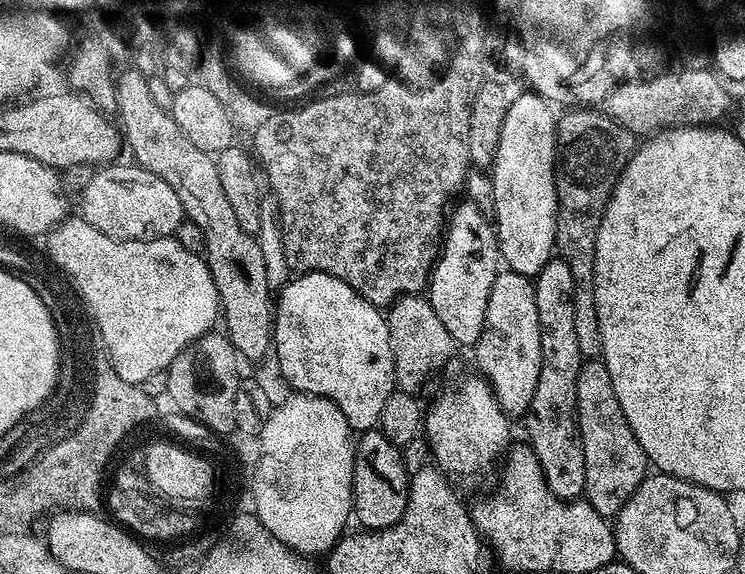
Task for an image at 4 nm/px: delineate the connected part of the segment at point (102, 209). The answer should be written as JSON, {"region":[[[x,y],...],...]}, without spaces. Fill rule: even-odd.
{"region":[[[113,162],[93,173],[90,182],[79,193],[79,215],[90,222],[94,230],[102,230],[102,234],[115,240],[162,240],[175,237],[178,226],[186,220],[182,202],[178,202],[178,194],[174,194],[174,190],[170,190],[170,186],[166,186],[158,174],[150,174],[150,170],[132,162],[120,163]]]}

